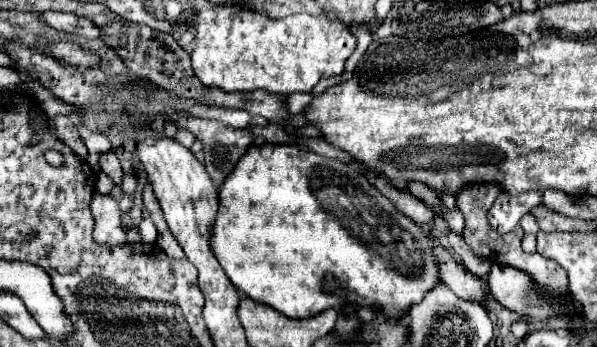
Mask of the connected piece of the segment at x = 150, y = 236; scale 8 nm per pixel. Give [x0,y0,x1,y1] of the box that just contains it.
[138,218,158,244]

